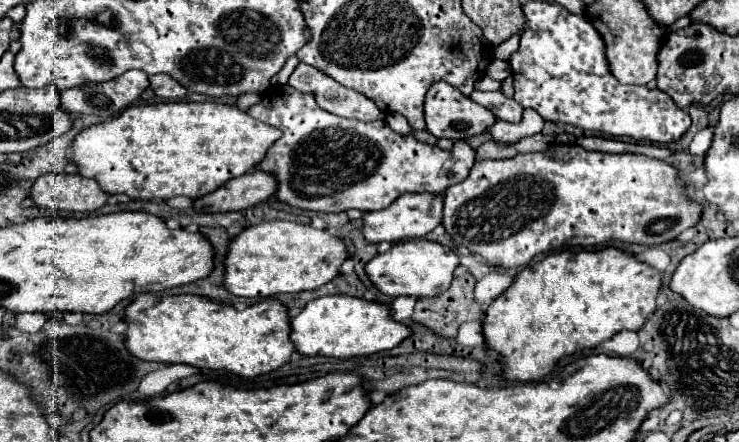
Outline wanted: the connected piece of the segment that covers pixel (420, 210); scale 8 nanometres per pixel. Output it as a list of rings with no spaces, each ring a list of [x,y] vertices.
[[[405,193],[389,207],[381,211],[371,211],[363,215],[363,235],[369,243],[381,241],[401,241],[401,239],[415,239],[425,237],[437,225],[441,225],[441,209],[443,209],[443,195],[433,193]]]

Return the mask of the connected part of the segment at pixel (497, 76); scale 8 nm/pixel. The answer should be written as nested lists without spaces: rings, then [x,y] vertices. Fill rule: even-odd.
[[[493,59],[487,67],[487,75],[495,81],[505,81],[509,75],[511,75],[511,69],[509,69],[509,63],[507,61],[501,61],[501,59]]]

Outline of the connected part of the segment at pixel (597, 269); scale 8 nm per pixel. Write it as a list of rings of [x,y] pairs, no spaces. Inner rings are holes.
[[[615,247],[601,251],[561,251],[551,253],[539,263],[525,267],[513,285],[499,295],[485,313],[483,333],[491,349],[499,351],[507,379],[533,381],[551,373],[553,365],[577,349],[591,349],[611,339],[615,333],[629,329],[639,331],[649,313],[657,309],[657,293],[661,289],[661,271],[639,261],[635,255]]]

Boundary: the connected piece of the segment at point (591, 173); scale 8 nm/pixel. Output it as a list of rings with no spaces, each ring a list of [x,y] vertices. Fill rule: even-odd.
[[[551,143],[549,149],[541,151],[541,153],[525,153],[525,155],[515,155],[511,159],[503,159],[503,161],[475,161],[469,177],[457,185],[451,185],[445,191],[445,209],[443,209],[443,227],[447,229],[447,233],[453,237],[453,241],[465,249],[469,249],[475,255],[481,255],[485,261],[489,263],[501,263],[501,267],[523,267],[527,265],[533,257],[543,255],[543,253],[551,253],[557,249],[565,249],[565,247],[591,247],[591,245],[599,245],[605,241],[629,241],[629,243],[643,243],[643,245],[661,245],[667,241],[677,239],[685,229],[695,227],[701,221],[701,213],[703,207],[699,203],[695,203],[693,199],[689,199],[687,191],[685,191],[685,183],[679,177],[679,171],[659,159],[651,159],[645,155],[633,155],[633,153],[621,153],[621,155],[613,155],[613,153],[599,153],[599,151],[587,151],[581,145],[561,145],[561,143]]]

